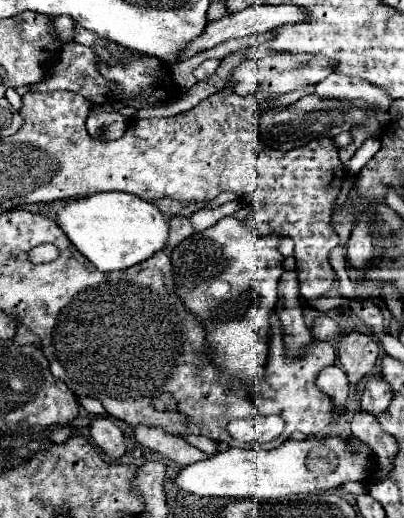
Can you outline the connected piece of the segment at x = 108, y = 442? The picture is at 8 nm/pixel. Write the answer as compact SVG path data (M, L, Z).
M103 417L93 419L89 423L89 431L91 431L95 445L99 445L111 459L119 459L121 455L125 455L127 451L125 437L113 419L103 419Z

